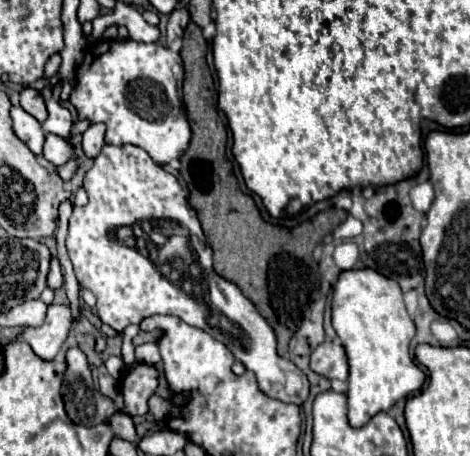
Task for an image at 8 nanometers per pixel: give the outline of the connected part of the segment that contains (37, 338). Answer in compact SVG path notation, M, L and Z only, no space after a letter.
M50 304L46 322L38 328L28 328L28 326L22 328L18 340L30 344L30 348L34 350L34 354L38 354L38 358L54 360L60 352L62 342L68 336L70 324L72 324L70 308L62 304Z

